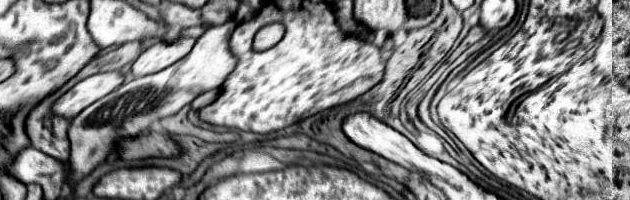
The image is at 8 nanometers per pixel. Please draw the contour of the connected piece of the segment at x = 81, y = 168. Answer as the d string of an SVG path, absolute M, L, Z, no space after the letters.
M230 19L224 25L206 29L206 33L196 41L194 49L186 57L176 61L174 65L158 73L122 83L118 89L114 89L106 97L82 109L70 121L70 127L68 127L68 139L70 139L70 149L72 149L70 163L68 163L70 167L68 183L88 175L96 165L100 165L106 159L106 155L112 151L116 141L120 141L120 137L122 139L136 137L148 131L154 121L178 113L184 105L192 103L200 93L218 89L226 81L226 77L234 71L236 61L238 61L228 47L228 39L234 27L236 23Z

